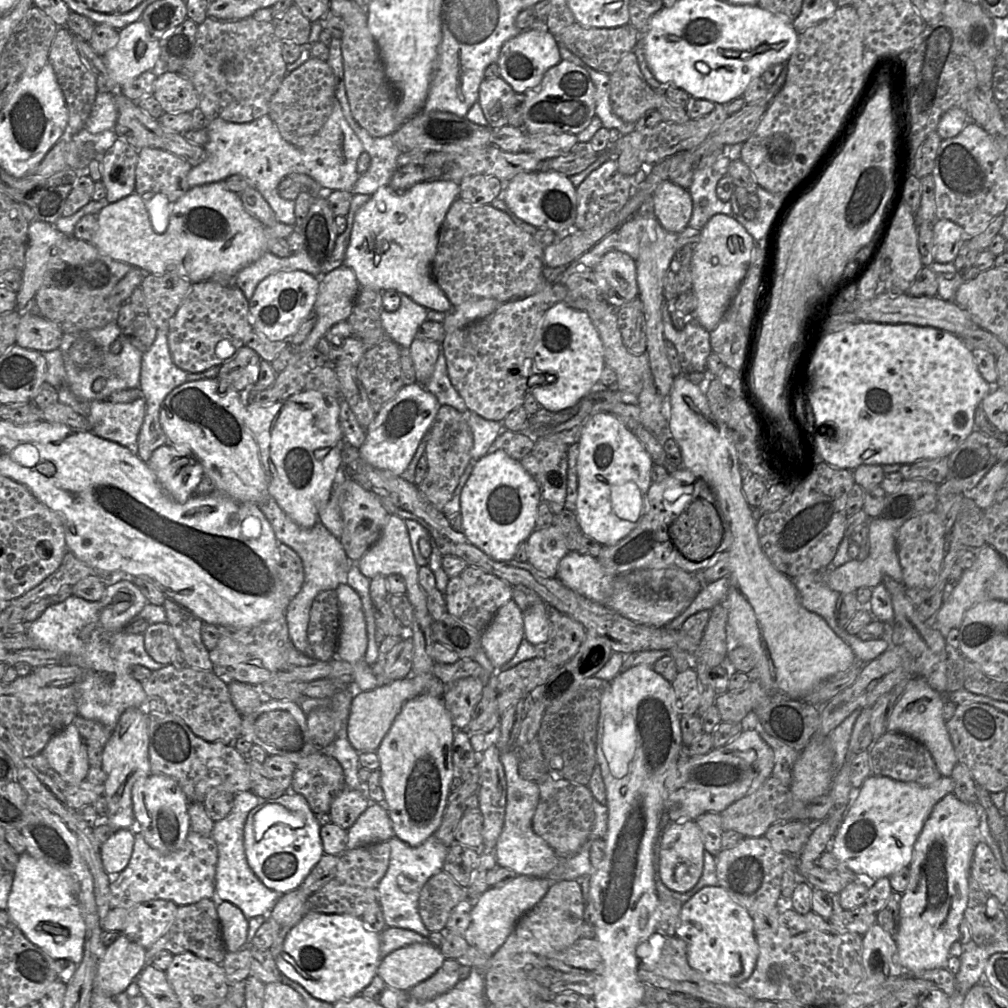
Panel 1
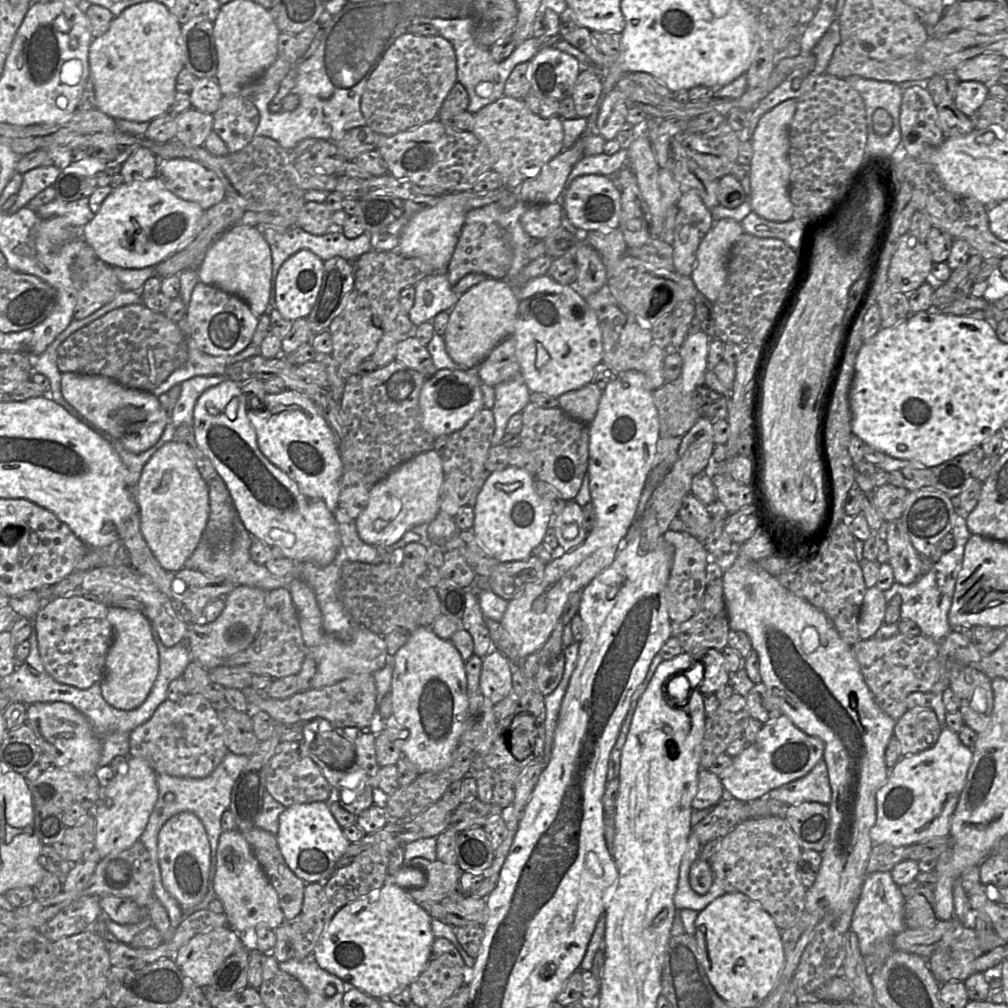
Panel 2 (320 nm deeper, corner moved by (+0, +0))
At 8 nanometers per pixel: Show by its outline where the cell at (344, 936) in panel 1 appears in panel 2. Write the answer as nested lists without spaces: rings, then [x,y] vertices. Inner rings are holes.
[[[385,883],[379,890],[343,906],[329,922],[312,954],[325,971],[373,998],[386,999],[399,989],[409,987],[428,965],[436,939],[431,923],[432,917],[408,895],[407,890],[397,884]]]

